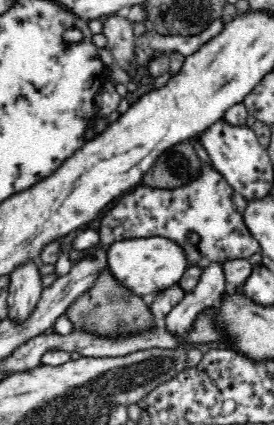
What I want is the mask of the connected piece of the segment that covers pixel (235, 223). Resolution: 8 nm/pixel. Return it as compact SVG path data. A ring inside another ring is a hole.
M204 166L197 178L185 183L177 188L151 188L146 185L138 185L130 192L124 194L118 203L112 206L102 219L98 222L100 229L100 245L109 246L118 240L148 238L150 236L162 236L173 239L178 245L183 247L185 255L188 258L188 268L199 267L206 270L215 262L230 262L236 259L248 260L251 255L258 253L258 240L248 231L243 213L248 201L241 192L236 191L227 181L226 178L218 173L213 166ZM189 232L196 232L200 236L197 245L187 243L185 237Z

